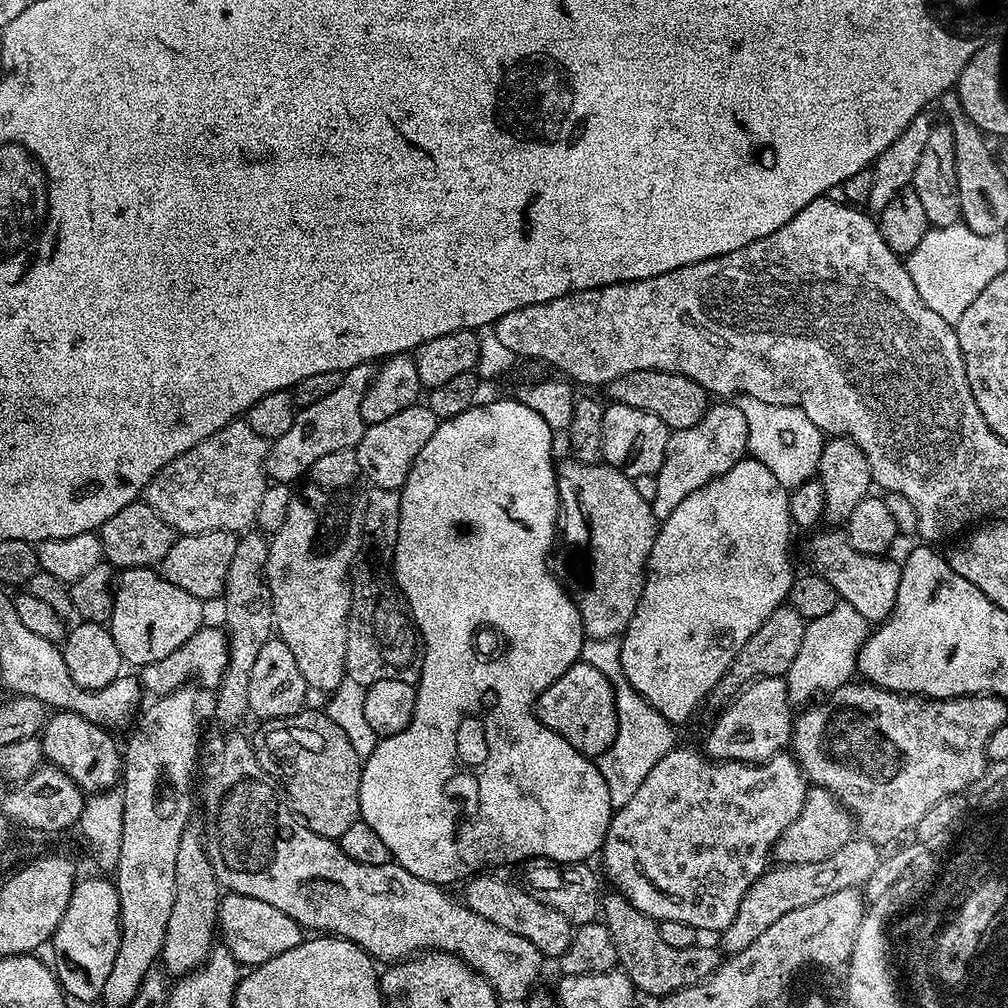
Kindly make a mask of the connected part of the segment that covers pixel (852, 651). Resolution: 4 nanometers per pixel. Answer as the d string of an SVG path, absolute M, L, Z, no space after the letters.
M843 602L836 604L830 614L822 614L822 618L807 621L802 634L802 646L794 662L790 662L786 677L793 706L807 706L821 694L831 694L836 688L849 683L857 673L856 659L860 657L862 646L868 641L869 635L868 620L862 618L854 606Z

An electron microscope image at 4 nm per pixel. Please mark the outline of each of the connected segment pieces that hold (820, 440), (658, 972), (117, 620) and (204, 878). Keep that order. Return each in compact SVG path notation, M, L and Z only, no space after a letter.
M737 396L734 402L746 418L747 455L751 459L762 462L762 466L766 466L766 470L770 470L770 474L774 474L774 478L789 490L802 486L802 482L817 475L816 467L822 458L826 436L814 426L814 422L810 422L810 418L806 418L806 414L802 414L800 408L774 406L749 396Z
M607 893L603 897L601 911L603 917L606 916L604 923L610 930L611 941L614 942L617 963L643 995L646 993L656 996L655 998L663 998L679 989L698 984L711 976L722 963L718 948L716 950L702 944L688 948L667 945L658 932L658 922L651 916L642 914L620 893Z
M155 567L125 568L119 573L114 587L116 597L110 627L125 665L143 666L150 662L162 662L166 654L174 654L182 642L205 627L205 601L166 582L166 578L162 578Z
M190 822L186 830L182 830L178 842L178 855L174 861L174 906L170 909L170 922L166 922L166 938L160 951L163 967L169 977L174 976L172 978L184 977L202 966L212 954L212 935L215 937L218 932L222 889L204 845L205 836L203 823Z

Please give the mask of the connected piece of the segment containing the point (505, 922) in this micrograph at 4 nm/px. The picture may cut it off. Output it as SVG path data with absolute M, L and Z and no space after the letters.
M477 874L463 885L462 899L467 908L474 914L482 914L494 926L502 926L502 930L510 930L510 934L518 934L518 938L526 938L526 942L534 942L541 957L558 958L572 945L574 925L554 906L546 906L546 902L538 902L519 883L511 884L508 880L499 880L496 874Z

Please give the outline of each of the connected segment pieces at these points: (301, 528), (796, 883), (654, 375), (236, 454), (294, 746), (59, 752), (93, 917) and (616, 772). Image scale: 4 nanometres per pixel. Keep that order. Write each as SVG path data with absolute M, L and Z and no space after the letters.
M343 448L334 454L326 454L326 458L318 458L308 475L303 477L301 488L295 489L286 522L271 533L268 541L268 561L264 572L268 575L272 595L275 635L290 646L290 654L294 654L294 662L298 662L298 670L302 670L302 678L306 678L309 689L316 691L317 688L323 694L330 694L346 679L344 655L348 641L348 616L352 612L352 578L360 536L362 540L365 535L366 492L360 489L360 484L362 477L353 449Z
M853 838L822 862L798 862L797 864L780 864L769 867L750 886L746 898L742 898L742 906L734 922L724 929L725 953L731 954L738 950L746 950L750 942L756 941L773 922L778 922L782 914L790 914L790 910L798 910L798 906L810 906L810 902L818 902L818 898L826 898L828 894L838 894L838 890L860 888L879 868L882 861L881 849L873 840Z
M634 370L630 374L622 374L622 378L614 378L606 385L606 392L611 403L646 410L646 414L662 418L664 425L672 432L694 426L694 422L702 419L710 407L710 394L701 384L682 374L662 370Z
M241 418L239 420L231 420L225 428L218 430L214 434L210 434L210 438L206 438L202 442L198 442L198 446L194 446L190 450L186 450L186 454L182 454L178 458L174 458L174 462L170 462L162 470L158 470L158 474L154 474L154 478L150 478L150 482L143 490L143 503L149 504L154 510L158 510L158 518L162 518L162 522L166 522L178 534L193 536L194 534L213 532L214 530L234 532L237 534L243 533L245 530L251 529L253 525L255 525L258 506L262 503L262 494L266 494L266 490L270 483L265 471L269 447L269 441L263 440L261 436L254 434L254 430L250 430L247 419Z
M305 708L296 715L265 720L259 726L250 739L262 770L276 779L310 831L339 841L346 829L360 819L362 757L354 754L350 738L321 709Z
M53 711L39 735L44 759L51 767L60 768L81 792L95 794L117 787L122 776L122 748L111 731L99 728L76 713Z
M77 879L66 914L62 914L62 922L58 922L58 930L50 941L50 948L56 951L56 978L73 1001L99 1001L103 997L106 978L110 978L110 966L114 966L114 958L120 949L118 890L111 879L100 879L104 880Z
M617 638L585 639L580 660L594 666L594 670L606 674L610 686L614 690L614 706L618 718L618 730L614 734L614 742L598 757L598 767L602 778L606 778L606 790L610 790L610 802L613 809L621 808L638 791L638 786L646 782L646 774L666 758L666 754L677 747L677 729L626 678L622 670L622 654L620 653L620 640Z

